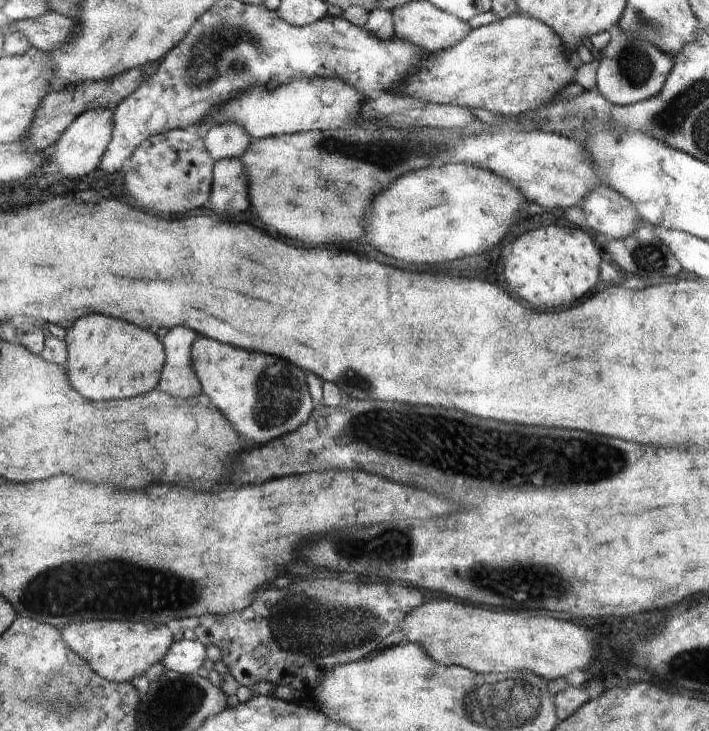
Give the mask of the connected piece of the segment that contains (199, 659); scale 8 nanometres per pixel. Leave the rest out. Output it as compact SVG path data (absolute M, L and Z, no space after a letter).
M182 639L173 644L162 663L166 669L190 675L197 673L206 659L206 647L199 640Z

